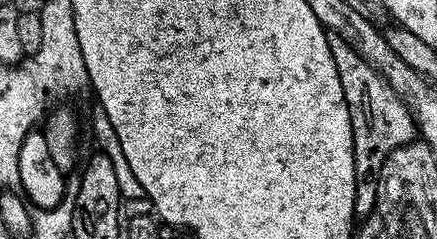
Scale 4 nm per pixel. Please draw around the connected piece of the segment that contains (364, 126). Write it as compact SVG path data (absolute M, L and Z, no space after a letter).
M335 32L327 33L329 50L333 54L333 62L337 62L337 74L341 78L341 90L345 90L345 102L349 106L349 118L353 126L353 146L355 147L355 214L356 217L366 218L374 212L377 202L377 186L379 185L379 171L389 158L393 150L397 150L402 144L410 144L416 139L417 129L415 120L411 116L407 104L395 89L387 84L387 79L382 72L375 68L367 60L359 57L359 52L345 38L341 38Z

